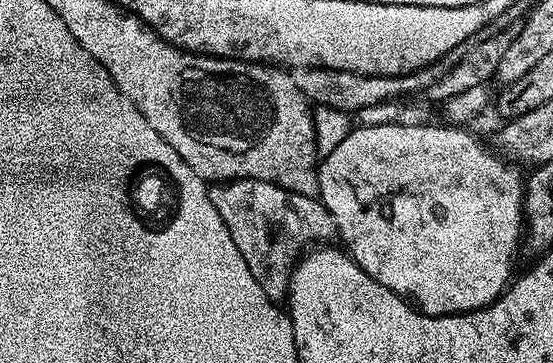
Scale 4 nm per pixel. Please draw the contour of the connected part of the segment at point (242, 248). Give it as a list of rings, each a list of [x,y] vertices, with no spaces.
[[[229,179],[217,187],[220,188],[209,190],[208,199],[214,205],[216,215],[222,217],[226,229],[230,229],[230,237],[234,237],[234,245],[238,245],[238,253],[244,258],[246,265],[250,265],[250,273],[254,273],[254,277],[262,285],[266,297],[280,301],[287,296],[288,282],[292,279],[294,264],[301,252],[305,250],[303,247],[311,239],[316,239],[316,247],[308,247],[306,254],[317,261],[323,260],[323,255],[324,258],[331,260],[342,250],[338,225],[334,225],[334,217],[330,217],[330,213],[319,198],[278,189],[274,185],[261,181],[249,183],[245,179]]]

